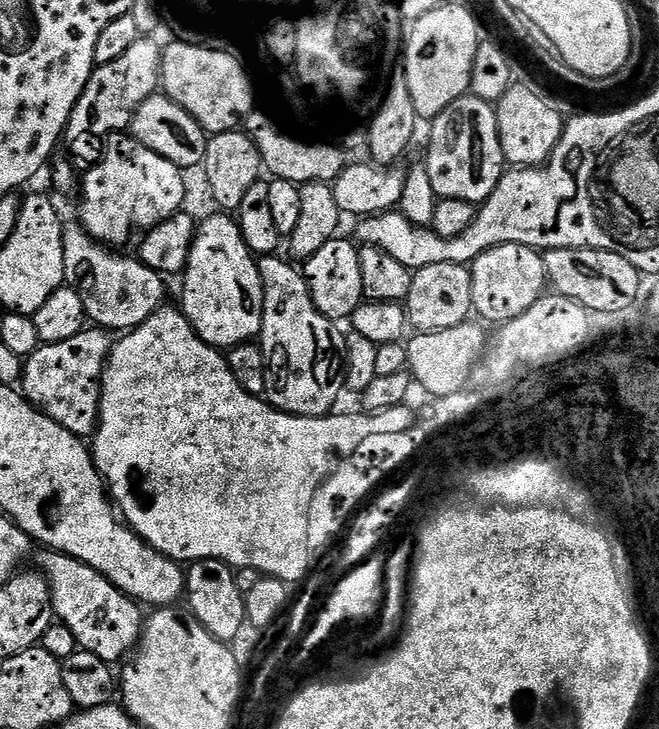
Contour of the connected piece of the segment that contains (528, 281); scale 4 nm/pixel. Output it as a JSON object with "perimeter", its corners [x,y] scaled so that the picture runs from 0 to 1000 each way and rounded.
{"perimeter":[[[785,335],[756,337],[727,351],[713,366],[719,392],[716,421],[730,440],[753,439],[754,446],[774,442],[798,431],[798,425],[827,405],[832,372],[825,369],[824,350],[812,340]]]}

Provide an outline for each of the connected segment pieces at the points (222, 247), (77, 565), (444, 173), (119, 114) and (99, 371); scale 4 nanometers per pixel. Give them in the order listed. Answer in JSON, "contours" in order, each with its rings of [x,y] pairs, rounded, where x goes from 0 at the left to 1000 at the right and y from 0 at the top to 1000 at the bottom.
{"contours":[[[[328,295],[334,296],[302,303],[285,364],[276,374],[279,396],[272,421],[308,466],[325,477],[351,480],[393,462],[401,394],[390,353],[373,337],[363,306],[351,295]]],[[[67,754],[62,759],[58,779],[73,794],[79,837],[90,855],[111,867],[117,885],[126,893],[149,897],[149,903],[165,908],[187,907],[211,885],[219,864],[222,845],[212,841],[214,830],[123,768],[97,757]]],[[[712,129],[665,156],[653,176],[656,193],[649,198],[646,229],[659,266],[668,274],[700,274],[724,283],[745,272],[768,235],[751,147]]],[[[214,52],[184,74],[173,85],[161,85],[140,95],[140,106],[131,112],[131,123],[124,123],[124,134],[112,145],[103,163],[103,174],[97,177],[96,191],[109,198],[121,198],[126,192],[162,189],[182,184],[199,171],[203,156],[222,134],[238,130],[243,114],[244,62],[235,53]]],[[[135,449],[100,469],[62,472],[33,499],[33,542],[88,584],[100,584],[114,598],[140,601],[152,579],[152,524],[173,466],[159,451]]]]}

